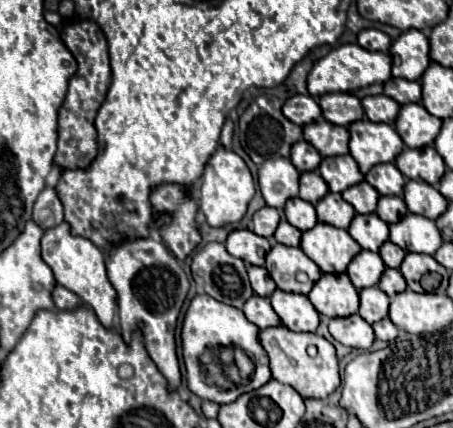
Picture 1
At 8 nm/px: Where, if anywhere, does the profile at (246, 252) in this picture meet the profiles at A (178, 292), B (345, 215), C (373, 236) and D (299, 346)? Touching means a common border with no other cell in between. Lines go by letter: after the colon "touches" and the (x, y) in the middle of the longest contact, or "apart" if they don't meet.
A: apart
B: apart
C: apart
D: apart

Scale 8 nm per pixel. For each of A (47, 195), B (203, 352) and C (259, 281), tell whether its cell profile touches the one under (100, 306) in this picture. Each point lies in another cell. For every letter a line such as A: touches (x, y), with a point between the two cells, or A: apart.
A: touches (55, 226)
B: apart
C: apart

